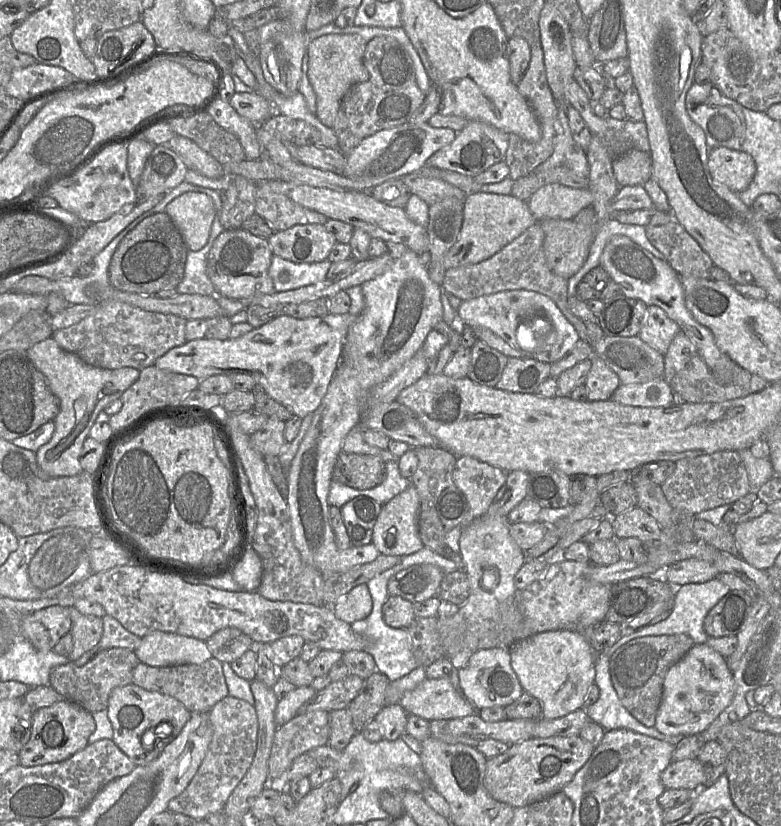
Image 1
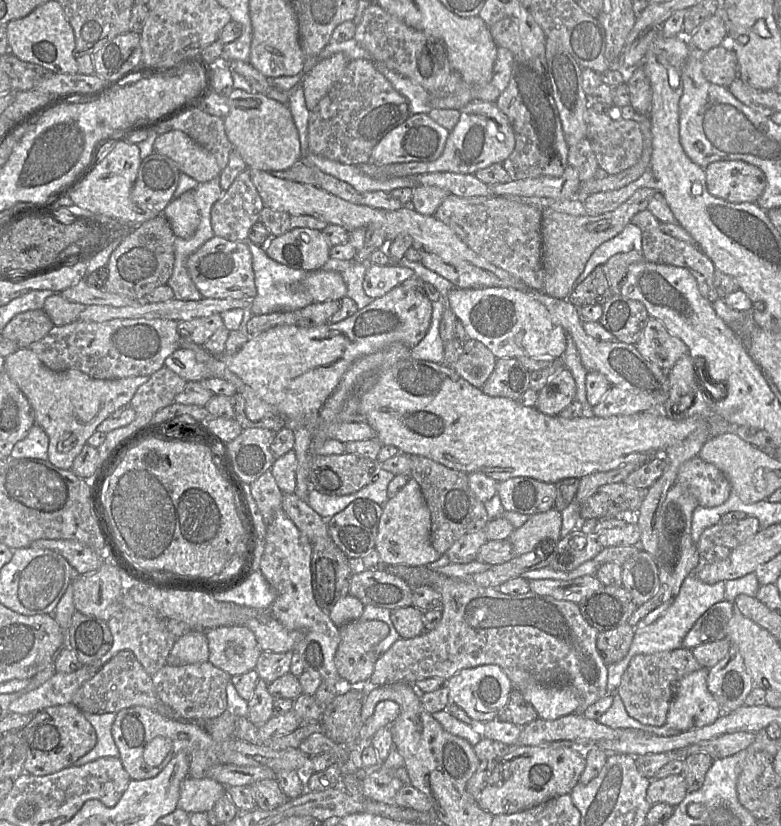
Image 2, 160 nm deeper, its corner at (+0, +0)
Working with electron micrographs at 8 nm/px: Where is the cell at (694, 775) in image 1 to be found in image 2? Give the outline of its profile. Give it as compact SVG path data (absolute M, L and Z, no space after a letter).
M681 774L653 778L647 789L647 799L653 805L666 803L677 806L688 793L686 782Z

